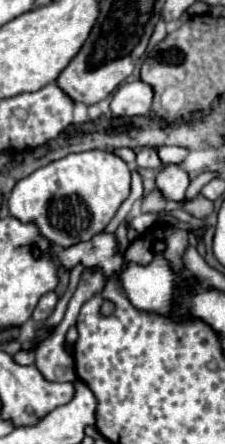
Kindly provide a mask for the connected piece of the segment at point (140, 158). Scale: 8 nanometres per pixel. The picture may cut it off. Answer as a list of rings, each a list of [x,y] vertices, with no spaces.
[[[140,149],[136,153],[136,165],[142,167],[142,169],[156,169],[162,163],[160,163],[160,159],[158,159],[158,155],[156,155],[154,149]]]

